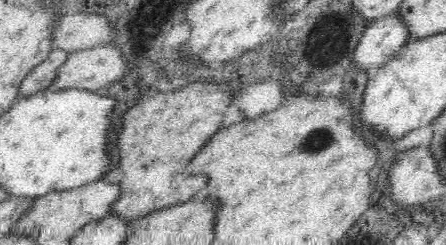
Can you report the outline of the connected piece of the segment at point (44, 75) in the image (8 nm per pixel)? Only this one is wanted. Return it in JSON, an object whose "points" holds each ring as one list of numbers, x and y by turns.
{"points":[[53,49,47,56,32,66,19,81,19,94,23,96,34,95,41,92,50,83,55,69,65,60,67,52]]}

